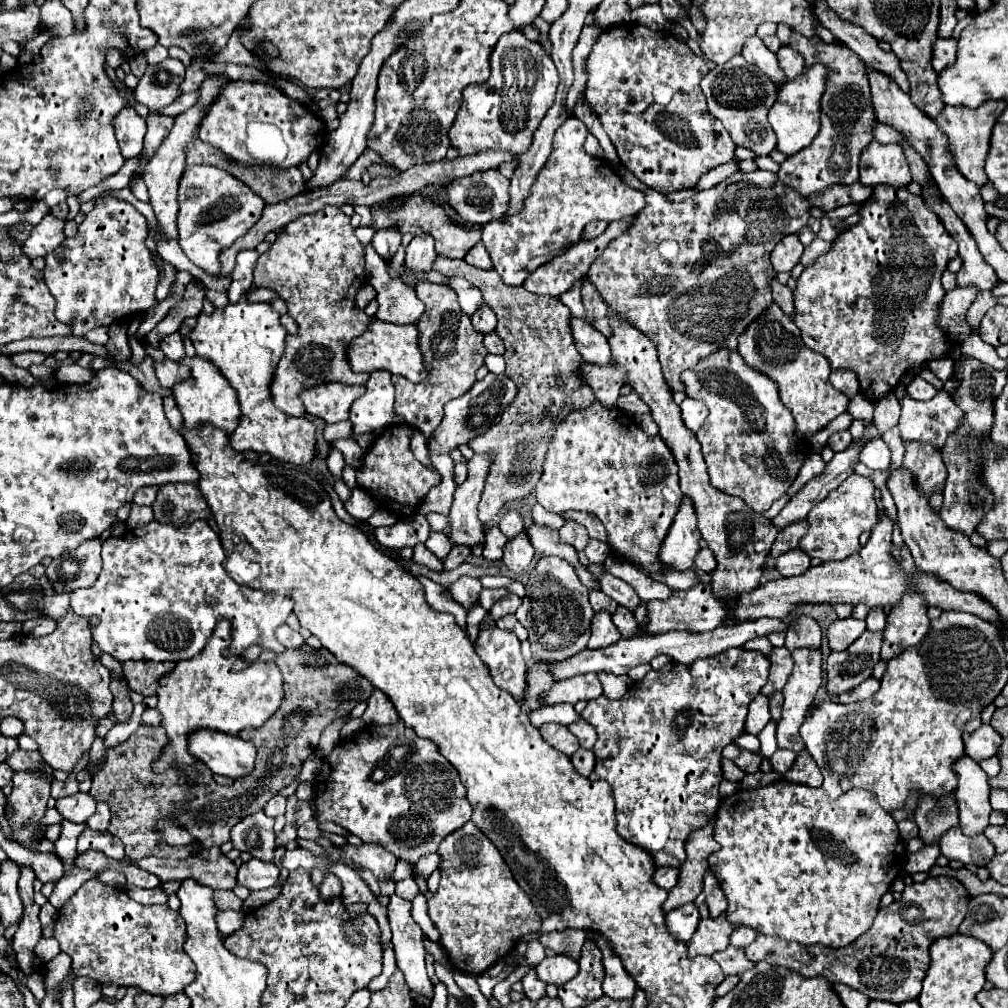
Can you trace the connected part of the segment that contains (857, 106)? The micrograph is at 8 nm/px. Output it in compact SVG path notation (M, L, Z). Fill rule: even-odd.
M794 30L790 34L788 46L804 56L806 66L824 62L830 74L826 78L826 90L820 100L820 106L822 106L820 134L814 138L810 146L806 146L804 150L786 158L780 164L778 180L784 186L798 190L802 196L822 192L830 184L856 182L858 158L862 150L868 146L868 142L874 140L874 128L878 124L874 106L872 106L870 82L866 78L866 64L854 52L850 52L850 48L844 44L838 44L838 42L826 44L820 38L802 38L800 34L794 34Z

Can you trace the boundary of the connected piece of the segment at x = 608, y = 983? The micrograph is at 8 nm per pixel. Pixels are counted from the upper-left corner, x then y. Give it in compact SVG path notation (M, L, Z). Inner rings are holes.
M588 932L590 940L594 940L596 946L600 946L604 958L604 970L606 970L606 978L604 978L604 994L610 998L632 998L634 990L636 990L636 982L634 978L630 978L630 974L626 974L620 958L610 950L610 942L606 942L600 934Z

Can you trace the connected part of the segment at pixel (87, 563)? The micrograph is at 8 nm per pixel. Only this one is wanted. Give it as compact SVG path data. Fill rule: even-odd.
M92 538L70 554L52 560L46 568L46 576L52 580L56 592L74 592L76 588L92 586L102 568L100 548L102 540Z

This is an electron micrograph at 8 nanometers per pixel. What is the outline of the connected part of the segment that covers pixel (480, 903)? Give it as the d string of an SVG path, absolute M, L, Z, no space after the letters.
M472 822L464 824L446 840L442 840L438 846L438 854L440 854L440 886L436 894L428 900L428 914L440 932L440 946L446 952L450 964L454 964L458 972L474 976L484 974L496 962L510 956L514 952L516 942L522 936L538 930L538 914L534 914L530 898L526 898L524 890L514 882L514 876L510 874L510 868L498 854L496 846Z

